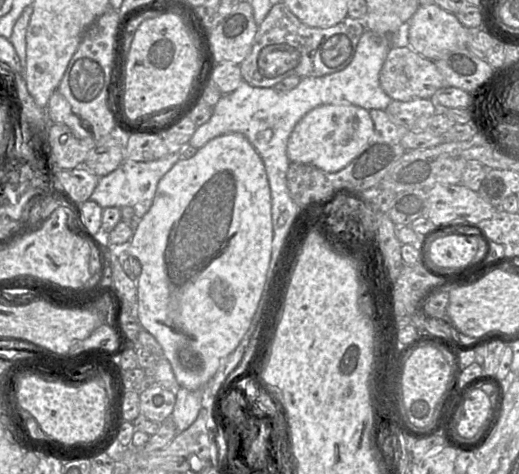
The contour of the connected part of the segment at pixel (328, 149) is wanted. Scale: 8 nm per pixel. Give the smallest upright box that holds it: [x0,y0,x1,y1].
[287,104,374,172]

